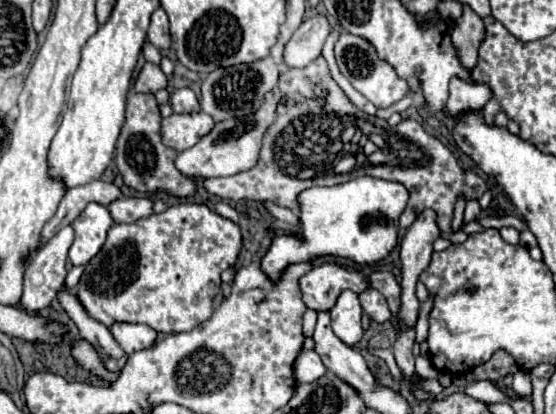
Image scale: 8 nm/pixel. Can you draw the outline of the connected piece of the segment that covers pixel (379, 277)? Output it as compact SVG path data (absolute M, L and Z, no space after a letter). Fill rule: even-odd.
M371 272L369 274L369 286L379 290L387 302L389 302L389 308L393 312L393 326L397 328L397 310L399 310L399 284L395 280L395 276L391 272Z

